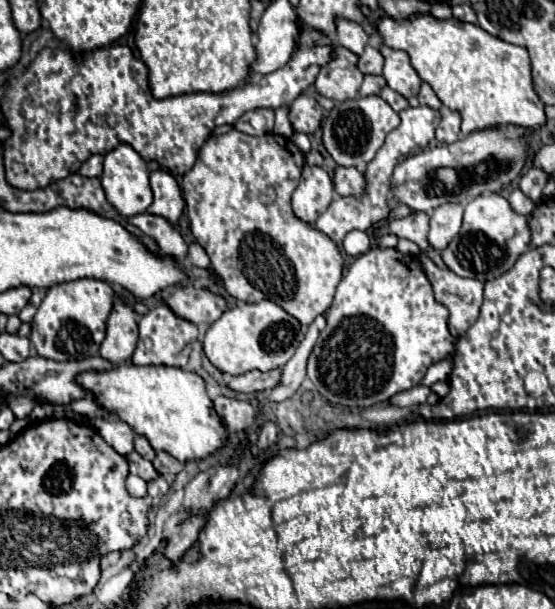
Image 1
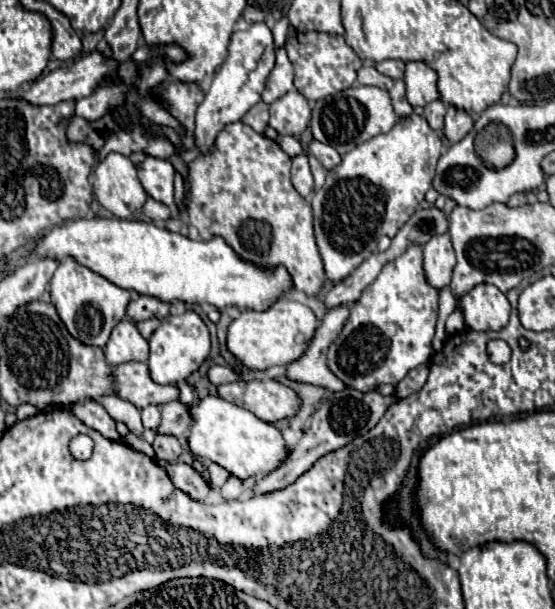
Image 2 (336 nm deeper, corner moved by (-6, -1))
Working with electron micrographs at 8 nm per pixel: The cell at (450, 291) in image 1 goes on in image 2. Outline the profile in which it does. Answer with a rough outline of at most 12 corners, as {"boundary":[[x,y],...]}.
{"boundary":[[492,284],[458,298],[466,326],[500,330],[510,302]]}

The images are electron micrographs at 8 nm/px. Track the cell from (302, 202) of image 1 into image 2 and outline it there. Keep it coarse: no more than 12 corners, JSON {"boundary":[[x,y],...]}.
{"boundary":[[306,154],[292,158],[292,184],[302,198],[314,192]]}

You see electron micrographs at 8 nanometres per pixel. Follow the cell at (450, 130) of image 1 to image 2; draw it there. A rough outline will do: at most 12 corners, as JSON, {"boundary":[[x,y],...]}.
{"boundary":[[448,106],[444,136],[454,144],[472,130],[472,116]]}

